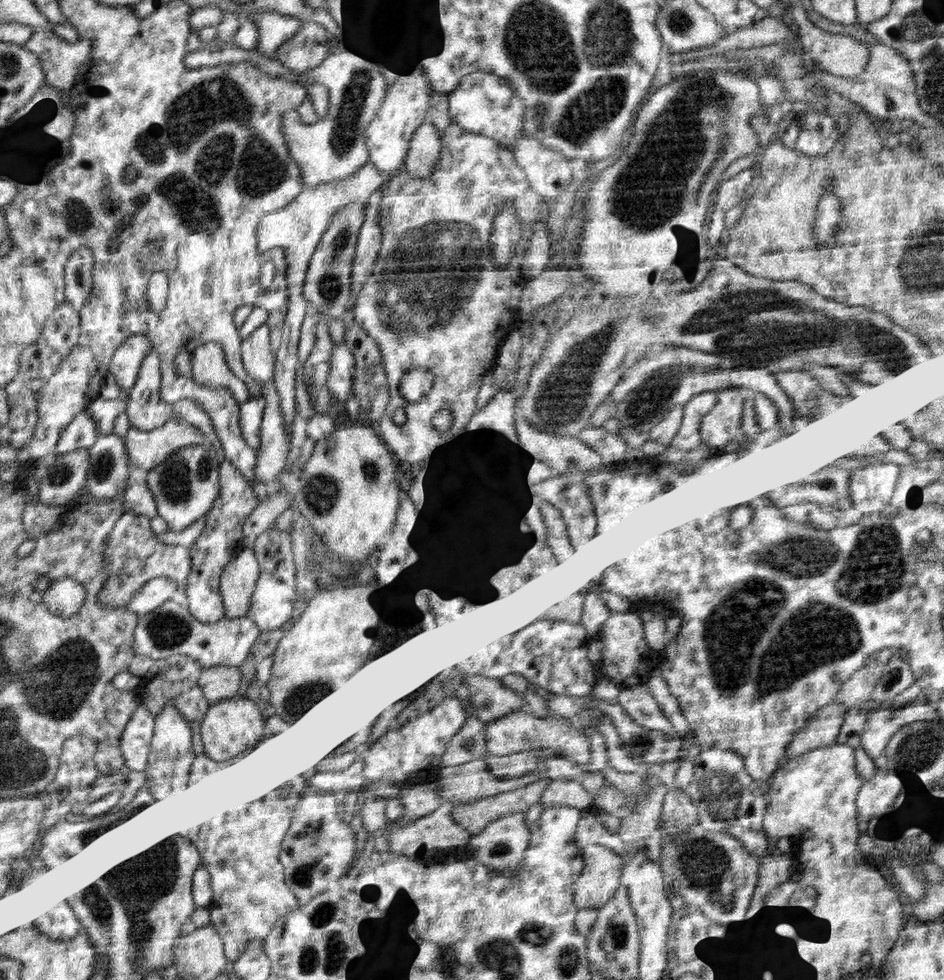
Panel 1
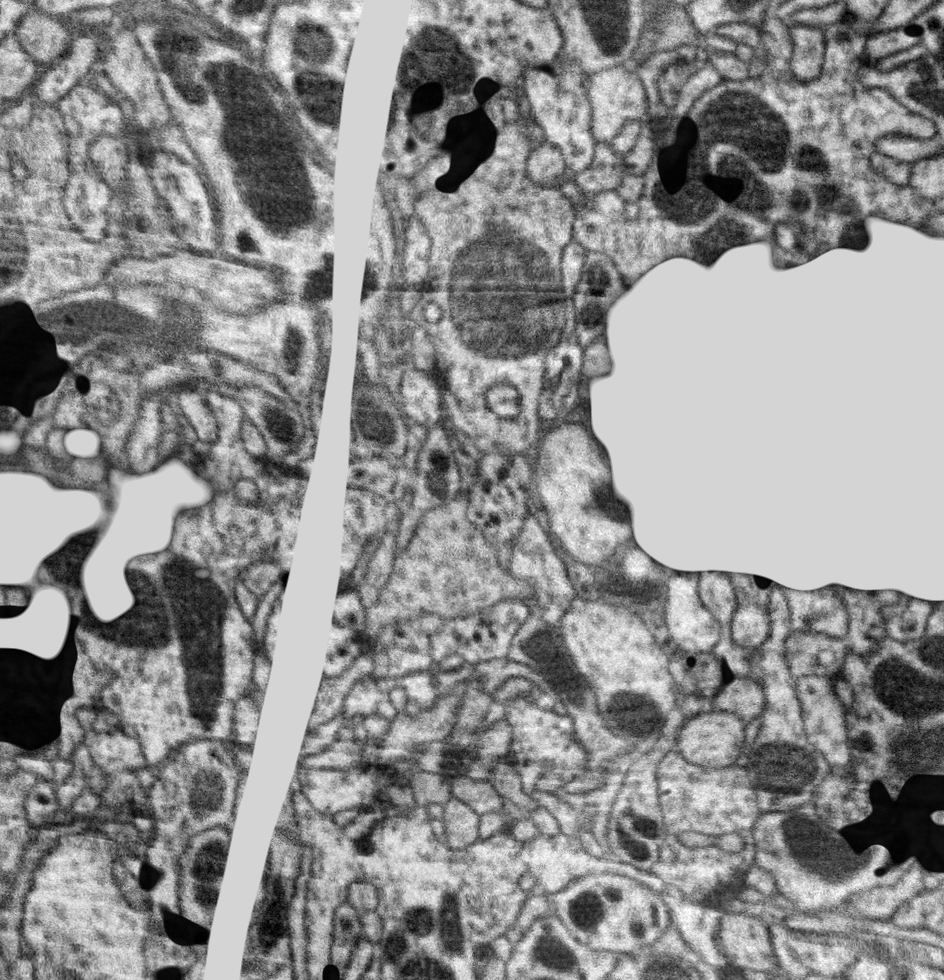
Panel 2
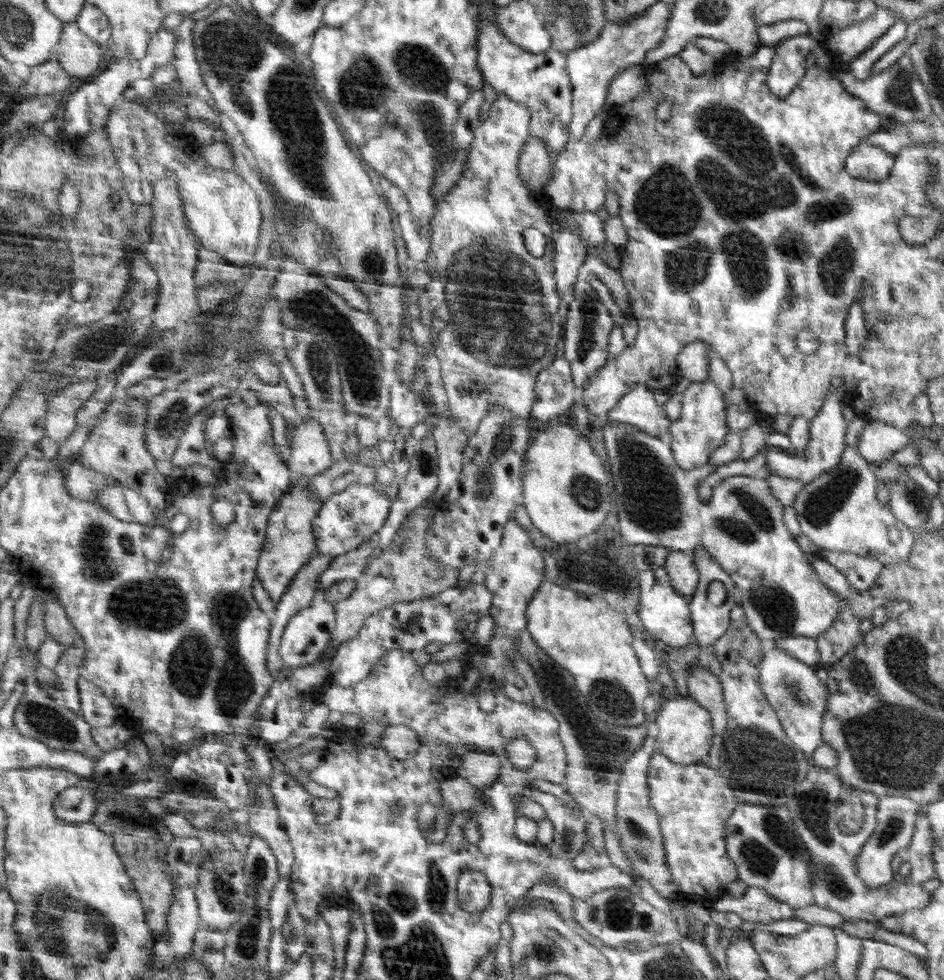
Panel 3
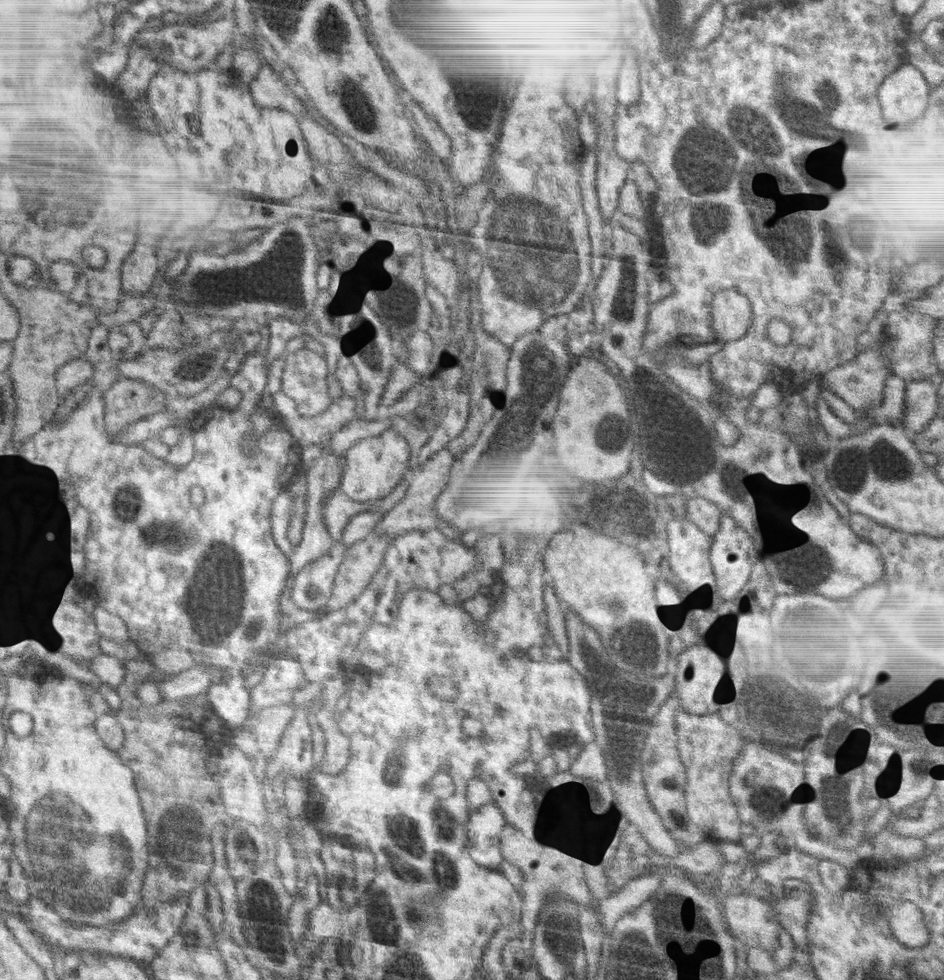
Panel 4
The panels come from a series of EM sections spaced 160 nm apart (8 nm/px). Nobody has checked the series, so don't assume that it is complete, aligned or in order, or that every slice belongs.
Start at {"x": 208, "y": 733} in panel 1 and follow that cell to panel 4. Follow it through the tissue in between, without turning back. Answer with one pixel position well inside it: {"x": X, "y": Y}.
{"x": 703, "y": 680}

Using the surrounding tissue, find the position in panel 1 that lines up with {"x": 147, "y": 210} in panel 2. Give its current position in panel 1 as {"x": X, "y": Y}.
{"x": 763, "y": 222}

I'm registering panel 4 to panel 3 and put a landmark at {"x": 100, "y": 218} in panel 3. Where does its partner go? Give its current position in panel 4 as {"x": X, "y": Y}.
{"x": 136, "y": 152}

